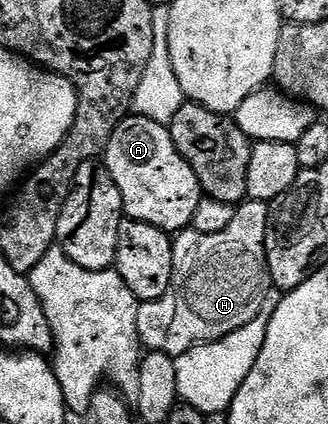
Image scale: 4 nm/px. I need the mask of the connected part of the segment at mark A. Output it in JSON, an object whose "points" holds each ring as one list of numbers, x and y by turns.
{"points":[[139,116,123,118,118,128,114,128,114,136,110,136,102,161,110,176,114,176,118,192,122,192,122,204,128,218,154,224,154,228,169,232,191,227,202,191,194,168,190,168,182,152,178,152,169,127]]}

